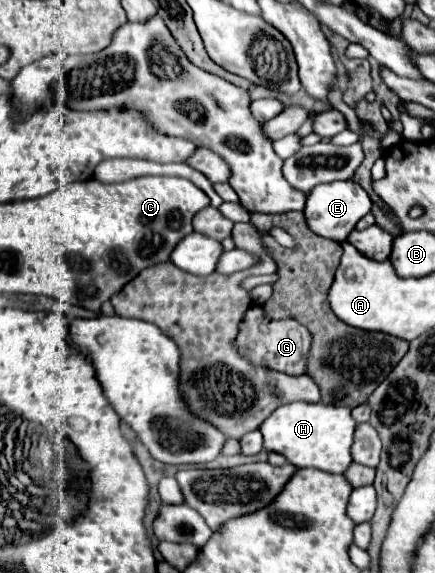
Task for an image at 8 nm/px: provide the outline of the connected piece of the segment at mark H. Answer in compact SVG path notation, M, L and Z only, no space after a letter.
M293 402L277 408L265 422L259 426L265 450L279 452L297 468L319 468L333 474L343 474L351 458L353 432L357 422L351 418L351 408L347 406L329 406L329 404L309 404L309 402Z

